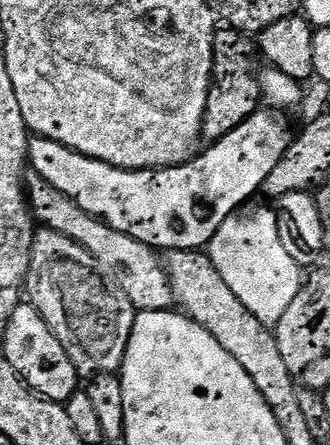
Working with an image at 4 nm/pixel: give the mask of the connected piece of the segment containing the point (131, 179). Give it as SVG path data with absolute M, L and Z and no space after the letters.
M258 108L235 131L212 142L206 153L198 152L193 160L168 169L120 169L39 136L29 142L28 162L45 184L115 227L115 231L123 231L123 235L131 235L131 239L158 251L201 251L228 217L248 206L249 200L266 188L271 171L279 167L291 132L276 116L280 117L268 108Z

